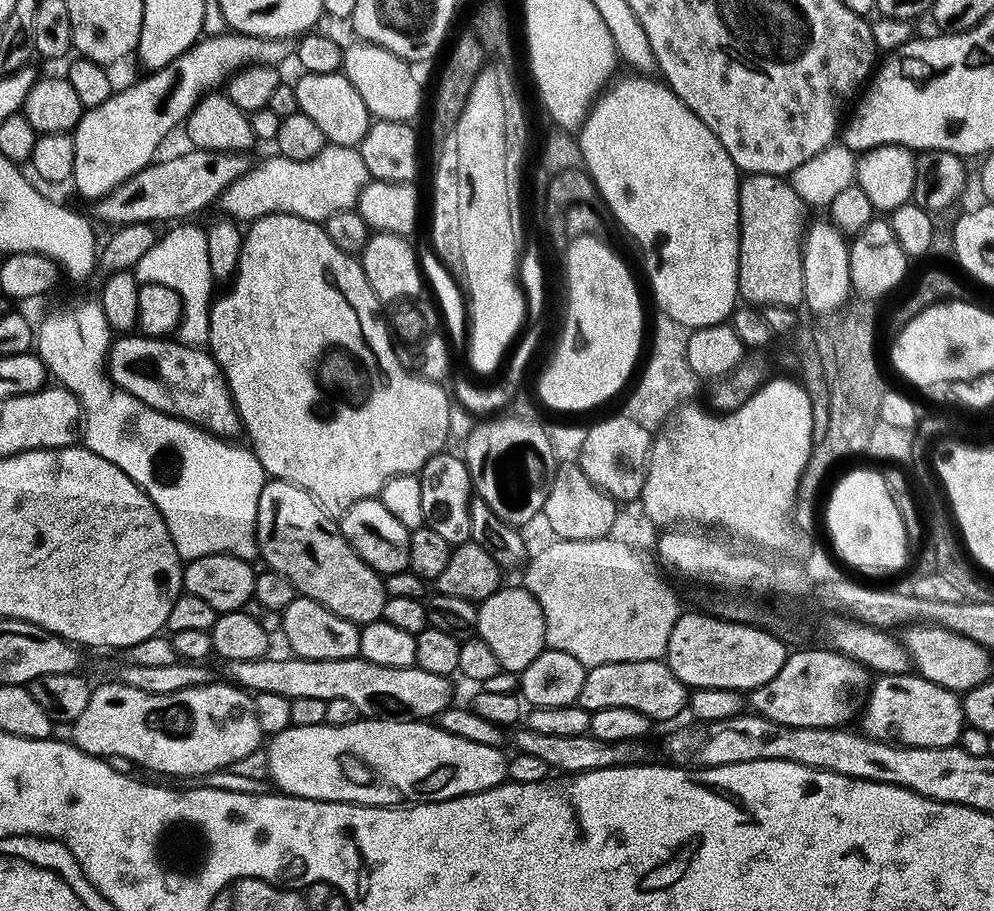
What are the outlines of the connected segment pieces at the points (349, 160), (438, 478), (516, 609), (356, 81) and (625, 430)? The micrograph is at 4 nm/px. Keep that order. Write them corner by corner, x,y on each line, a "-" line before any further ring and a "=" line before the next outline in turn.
326,144
319,154
307,159
306,162
295,162
294,159
287,159
279,154
272,156
262,164
253,165
250,171
242,178
235,179
220,195
218,208
221,208
223,215
239,223
249,224
262,217
272,216
274,213
288,213
291,216
320,224
328,220
332,214
355,207
360,199
361,190
365,188
370,179
366,164
357,147
=
451,450
434,454
418,473
422,486
422,518
424,527
434,530
451,544
466,544
471,541
470,510
474,499
472,479
464,465
463,455
456,456
=
501,586
490,598
479,601
476,635
494,650
501,669
521,674
530,662
546,648
546,622
542,606
523,586
=
355,43
344,48
342,71
366,102
369,113
376,120
415,121
420,112
420,84
412,73
413,65
377,44
=
623,414
608,416
586,431
586,442
582,442
578,461
582,474
586,474
586,478
598,486
598,490
617,502
639,501
644,476
648,473
648,452
652,448
653,439
653,433
638,426
634,418

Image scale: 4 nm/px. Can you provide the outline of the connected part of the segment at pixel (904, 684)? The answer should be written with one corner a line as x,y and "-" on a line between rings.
919,674
875,677
863,705
863,735
887,740
905,748
950,748
959,741
966,727
961,697

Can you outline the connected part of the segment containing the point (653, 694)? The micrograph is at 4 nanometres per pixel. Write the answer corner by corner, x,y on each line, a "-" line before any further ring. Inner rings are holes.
663,659
627,660
609,664
593,664
587,669
579,696
579,707
588,712
606,707
629,707
648,716
652,722
672,720
687,709
690,689
676,677
674,670

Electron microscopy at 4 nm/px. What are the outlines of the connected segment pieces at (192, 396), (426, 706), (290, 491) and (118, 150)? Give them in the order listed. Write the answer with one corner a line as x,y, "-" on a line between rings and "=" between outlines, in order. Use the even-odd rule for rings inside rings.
120,334
108,345
106,367
113,384
138,398
138,402
205,428
213,436
236,438
241,435
240,415
232,400
232,391
224,381
218,362
203,347
172,338
=
285,655
285,660
261,658
259,660
230,660
223,665
224,672
231,683
247,690
249,693
265,692
266,694
282,694
287,700
298,698
322,698
330,701
334,698
346,698
346,702
354,702
354,706
362,714
376,714
379,708
384,708
388,700
401,704
407,715
412,718
435,718
442,710
446,710
452,703
452,680
446,676
430,674
430,670
418,667
391,668
390,666
374,666
374,662
354,658
341,660
307,660
301,656
=
285,480
265,483
262,498
258,498
256,546
259,559
264,559
271,571
290,578
299,595
310,597
357,626
383,617
386,593
380,573
358,558
340,533
339,523
326,515
306,490
=
228,30
220,36
204,36
173,64
149,71
144,74
148,76
121,92
120,89
113,91
109,100
102,102
102,106
87,109
76,123
71,187
76,187
77,194
89,202
102,199
110,190
126,182
126,178
153,163
164,135
179,124
181,127
198,101
219,89
232,73
252,64
283,65
283,60
293,52
293,45
287,39
243,36

